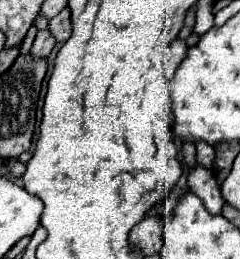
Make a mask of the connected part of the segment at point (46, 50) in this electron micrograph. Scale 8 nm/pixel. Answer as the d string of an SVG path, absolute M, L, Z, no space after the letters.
M42 29L42 31L38 31L36 41L34 41L30 53L34 55L34 59L44 59L44 57L50 55L50 51L52 51L54 45L56 45L56 39L48 33L48 29Z

